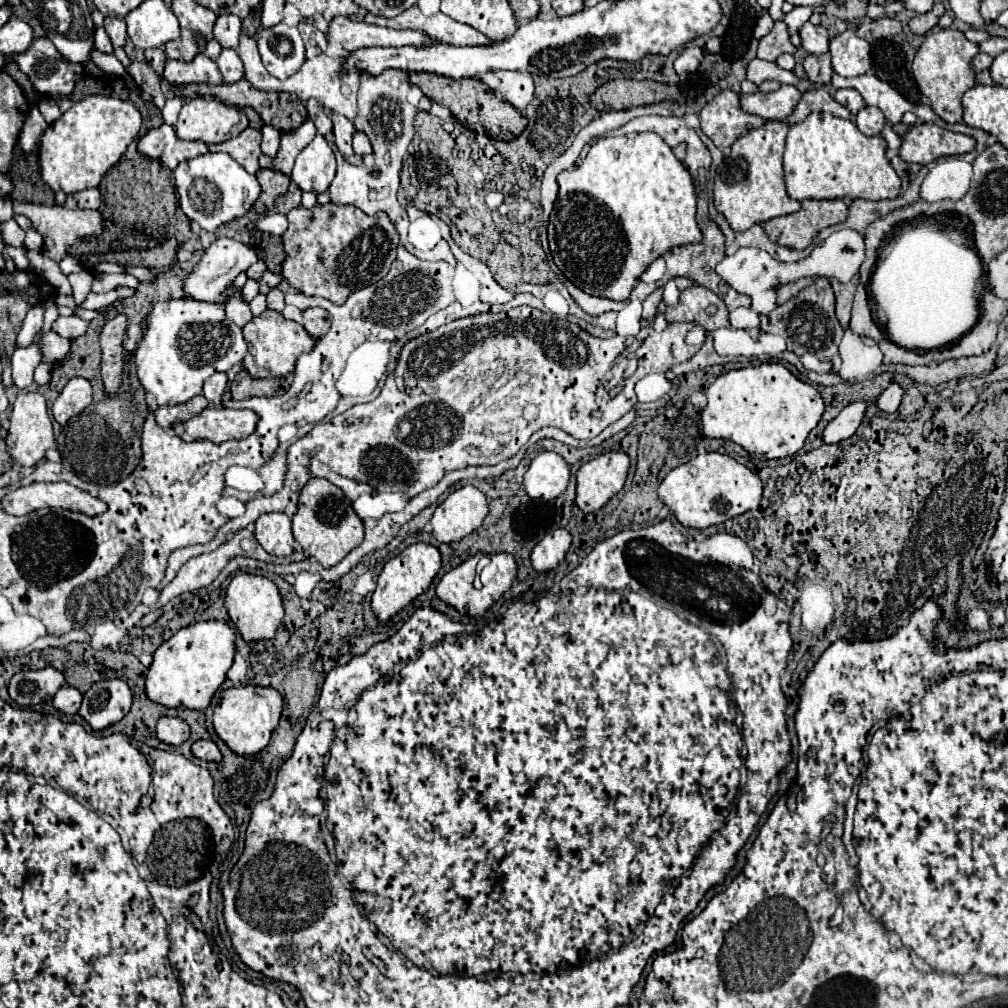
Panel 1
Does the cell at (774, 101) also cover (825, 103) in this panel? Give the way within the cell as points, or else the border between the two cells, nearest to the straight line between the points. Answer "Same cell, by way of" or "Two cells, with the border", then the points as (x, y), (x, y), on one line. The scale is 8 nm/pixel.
Two cells, with the border (787, 121), (793, 115), (794, 109), (797, 107), (797, 104), (799, 104), (799, 102), (801, 101), (804, 91)

